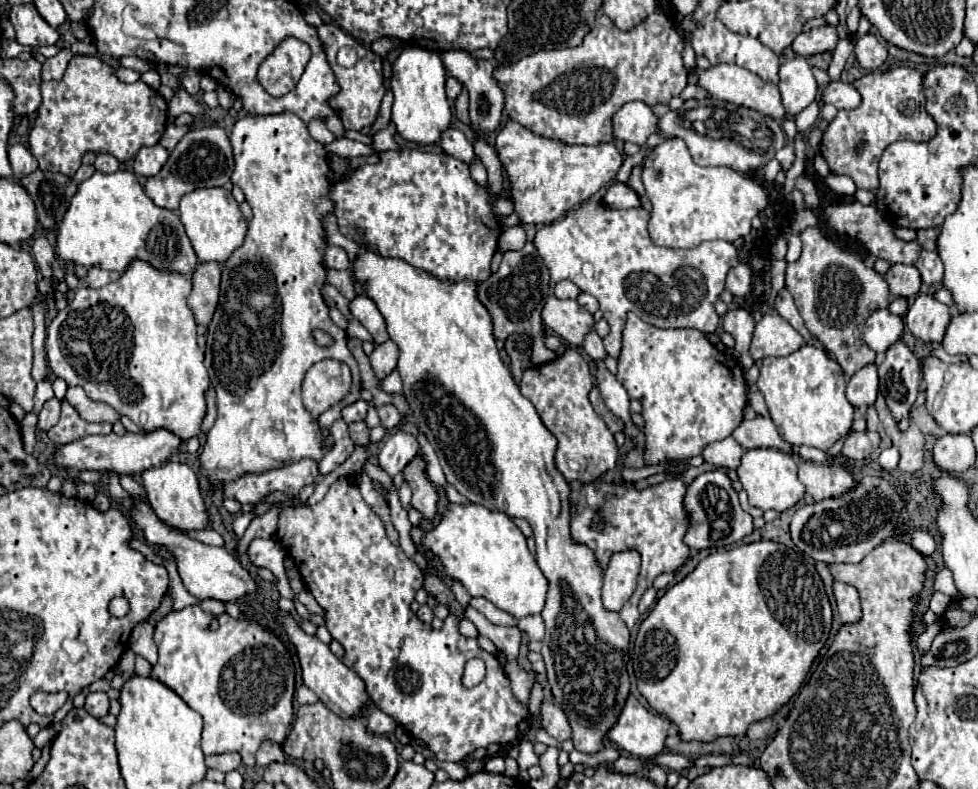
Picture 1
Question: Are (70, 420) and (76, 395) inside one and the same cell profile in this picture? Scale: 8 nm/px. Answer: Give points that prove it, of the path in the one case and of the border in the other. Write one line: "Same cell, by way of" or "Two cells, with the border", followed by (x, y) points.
Two cells, with the border (65, 399), (67, 399), (73, 405), (73, 408), (77, 410), (79, 416), (81, 416), (83, 420), (92, 423), (109, 423), (112, 425)

